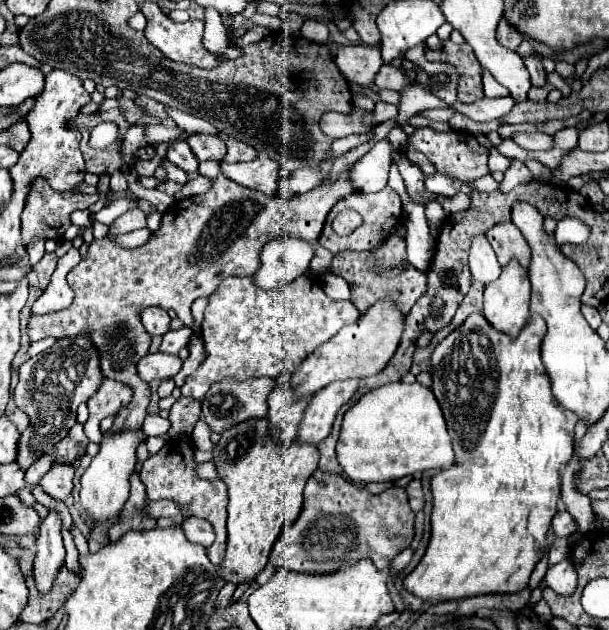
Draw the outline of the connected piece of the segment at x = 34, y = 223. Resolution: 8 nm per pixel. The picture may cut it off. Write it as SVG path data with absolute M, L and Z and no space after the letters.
M41 179L39 183L35 183L31 187L31 195L29 195L27 205L25 205L23 227L21 227L21 243L23 243L23 247L27 247L35 239L55 239L55 241L59 241L63 237L63 233L67 231L67 227L71 225L69 215L75 209L89 207L89 203L95 203L99 199L101 199L99 193L83 195L83 193L69 193L69 191L65 191L65 193L51 191L51 187L47 187L47 183L43 183L43 179Z

